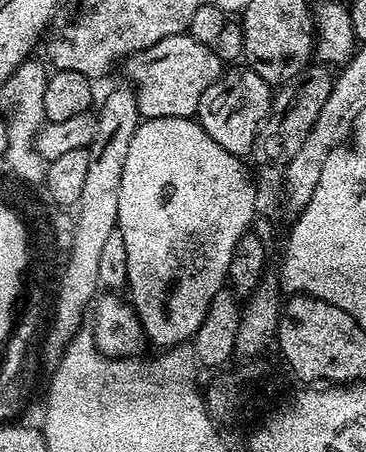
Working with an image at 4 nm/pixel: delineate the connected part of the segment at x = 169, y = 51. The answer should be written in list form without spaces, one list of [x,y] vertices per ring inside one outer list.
[[[189,32],[173,34],[152,48],[144,48],[125,59],[125,81],[138,95],[138,113],[146,120],[190,120],[197,115],[200,96],[222,77],[224,64],[213,48],[200,44]]]

